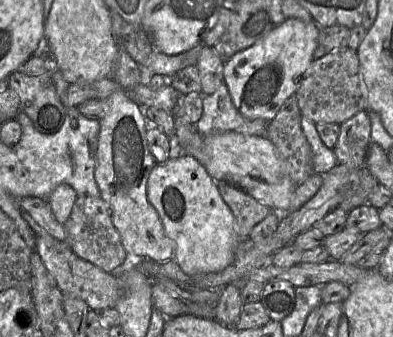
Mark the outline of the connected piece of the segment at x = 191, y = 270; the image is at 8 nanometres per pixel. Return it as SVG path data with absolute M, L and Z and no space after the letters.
M184 155L157 164L148 179L147 197L157 210L167 236L175 242L175 260L185 274L195 276L219 272L233 262L237 245L241 240L235 229L234 215L222 198L218 183L194 157Z

